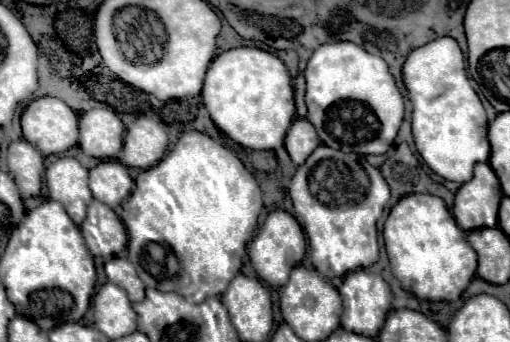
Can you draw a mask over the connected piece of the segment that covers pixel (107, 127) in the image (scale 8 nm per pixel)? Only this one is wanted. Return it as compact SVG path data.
M93 108L81 114L79 118L81 136L79 136L79 148L83 140L83 152L93 158L115 158L117 152L123 146L123 122L117 118L117 114L109 108Z

